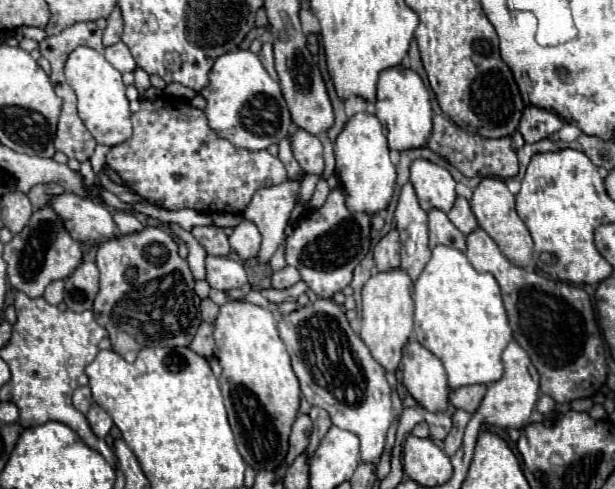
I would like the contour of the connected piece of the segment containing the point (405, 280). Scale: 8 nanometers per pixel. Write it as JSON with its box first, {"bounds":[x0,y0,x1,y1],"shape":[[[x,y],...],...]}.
{"bounds":[361,268,413,372],"shape":[[[403,268],[377,272],[365,282],[361,294],[361,340],[385,370],[395,372],[401,364],[401,350],[413,332],[413,280]]]}

